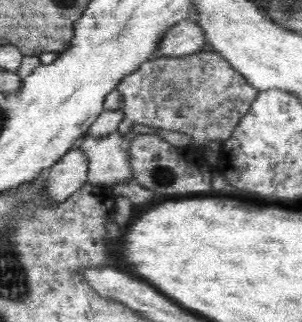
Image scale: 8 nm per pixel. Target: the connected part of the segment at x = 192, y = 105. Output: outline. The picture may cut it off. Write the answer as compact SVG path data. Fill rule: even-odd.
M216 51L196 52L180 58L162 58L155 56L140 64L138 70L125 75L118 82L116 90L122 94L124 117L135 124L184 133L193 140L193 145L206 147L206 142L216 140L222 143L228 140L238 127L240 120L250 110L259 90L252 86L244 76L232 68Z

